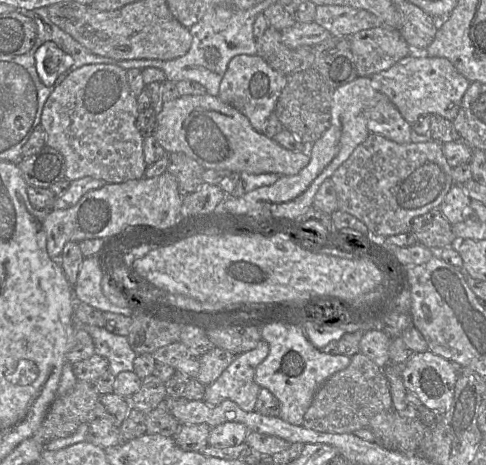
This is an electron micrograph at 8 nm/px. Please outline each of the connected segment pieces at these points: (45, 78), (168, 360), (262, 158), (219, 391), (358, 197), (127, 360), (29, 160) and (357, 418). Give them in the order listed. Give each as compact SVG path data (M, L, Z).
M51 41L45 42L35 54L37 74L43 85L52 86L61 74L70 73L71 57Z
M175 342L158 348L152 353L156 363L169 365L175 371L183 372L189 377L196 377L200 356L197 356L182 343Z
M207 93L201 96L179 96L164 103L157 113L153 135L167 154L184 153L205 169L292 176L299 173L310 161L308 155L290 151L273 139L256 132L246 116L222 102L218 96Z
M261 339L254 349L236 355L220 376L206 386L203 400L210 406L216 406L224 400L231 400L243 411L254 411L261 389L254 380L254 373L268 353L269 345Z
M370 133L331 176L337 194L338 209L362 221L371 233L378 236L387 237L410 231L412 220L433 208L439 208L454 185L453 168L444 156L442 145L443 143L435 140L399 144L381 135Z
M81 325L92 337L95 353L109 362L108 371L117 376L122 371L133 371L133 361L137 353L131 348L127 336L115 335L105 327Z
M47 145L30 157L20 158L17 164L28 186L49 188L52 184L66 179L63 155Z
M358 352L351 357L347 368L330 376L317 390L304 414L303 426L327 433L355 433L367 428L370 419L382 411L393 409L388 380L382 369L367 356Z

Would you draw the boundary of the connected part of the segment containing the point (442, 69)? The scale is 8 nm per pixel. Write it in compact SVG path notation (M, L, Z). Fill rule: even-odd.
M412 52L389 69L369 77L376 90L396 106L402 117L413 124L421 115L438 114L453 121L458 114L463 95L470 81L443 57L430 57L422 52Z

